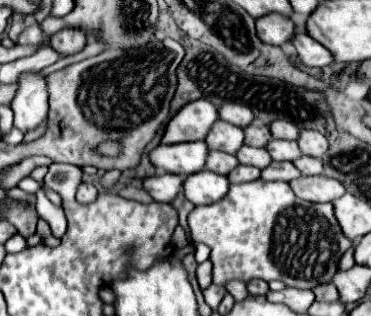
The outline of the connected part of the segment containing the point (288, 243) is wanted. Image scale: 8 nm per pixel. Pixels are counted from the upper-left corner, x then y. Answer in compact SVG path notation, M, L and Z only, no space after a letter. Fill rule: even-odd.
M261 178L247 184L233 184L229 194L215 204L195 206L189 214L189 230L193 242L203 242L210 248L213 282L219 286L225 286L234 279L249 282L253 278L261 278L265 282L281 280L285 286L293 288L315 288L317 282L333 282L341 256L353 246L353 242L341 232L341 226L333 214L333 204L313 204L301 200L287 182L265 182Z

